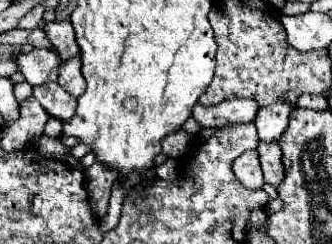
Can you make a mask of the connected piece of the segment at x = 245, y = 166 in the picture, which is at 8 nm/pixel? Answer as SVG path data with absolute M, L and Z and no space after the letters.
M246 151L234 161L234 173L238 181L248 189L260 189L264 185L262 169L258 163L258 151Z

